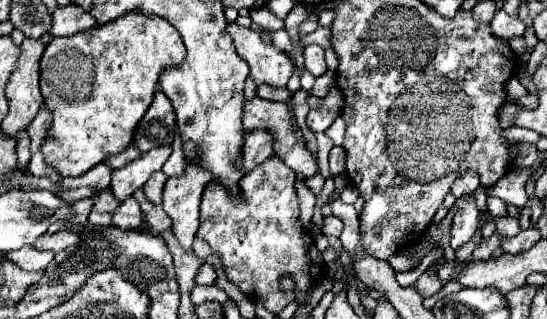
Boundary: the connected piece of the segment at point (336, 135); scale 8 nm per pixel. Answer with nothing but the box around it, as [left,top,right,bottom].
[325,116,345,144]

